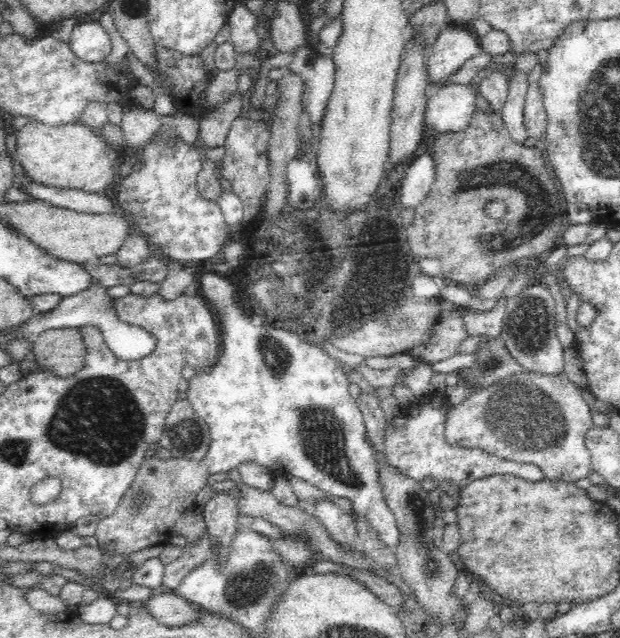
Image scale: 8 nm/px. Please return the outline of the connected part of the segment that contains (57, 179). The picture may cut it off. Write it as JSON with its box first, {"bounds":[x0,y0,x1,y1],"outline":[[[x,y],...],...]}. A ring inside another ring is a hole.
{"bounds":[16,121,116,193],"outline":[[[30,121],[16,133],[16,157],[29,181],[48,187],[107,193],[116,185],[115,159],[106,153],[106,141],[87,125],[62,124],[52,127],[40,121]]]}

